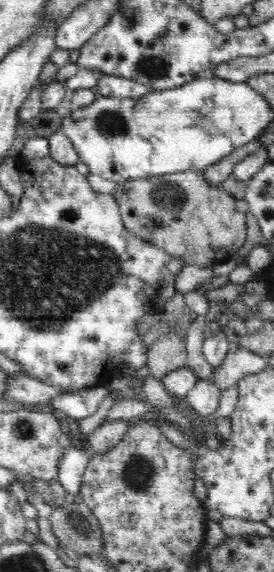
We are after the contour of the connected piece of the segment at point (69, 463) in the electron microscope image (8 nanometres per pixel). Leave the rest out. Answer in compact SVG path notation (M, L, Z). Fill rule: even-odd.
M78 444L61 456L57 480L63 485L67 493L76 495L80 492L82 476L90 457L90 450Z

